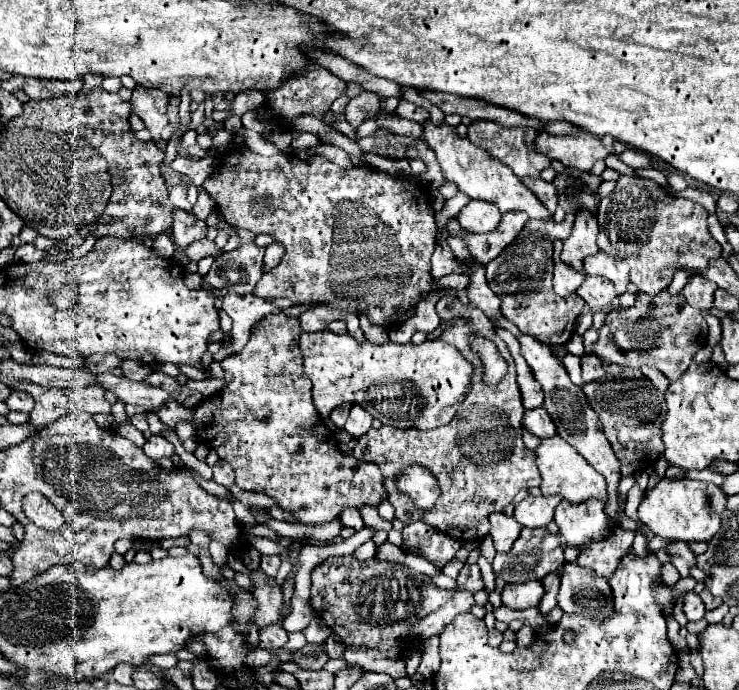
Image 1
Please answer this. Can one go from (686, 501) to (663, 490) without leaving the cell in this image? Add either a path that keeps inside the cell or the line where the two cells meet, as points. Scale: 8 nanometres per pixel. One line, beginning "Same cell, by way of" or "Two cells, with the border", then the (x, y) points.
Same cell, by way of (671, 501)

